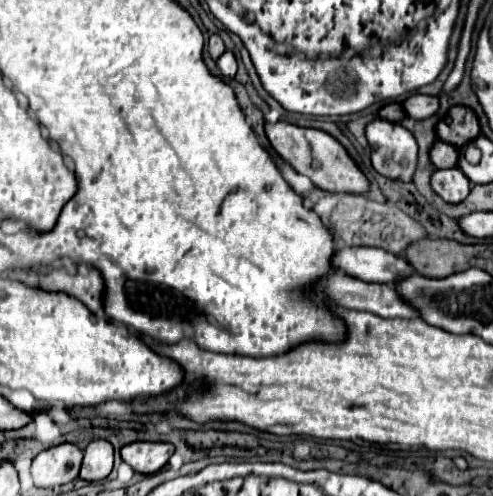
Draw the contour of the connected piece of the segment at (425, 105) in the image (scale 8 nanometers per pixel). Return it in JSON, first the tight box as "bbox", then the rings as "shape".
{"bbox":[402,95,438,119],"shape":[[[410,95],[408,99],[402,101],[402,109],[406,113],[406,117],[414,117],[414,119],[426,119],[430,115],[436,113],[438,109],[438,97],[430,97],[430,95]]]}

